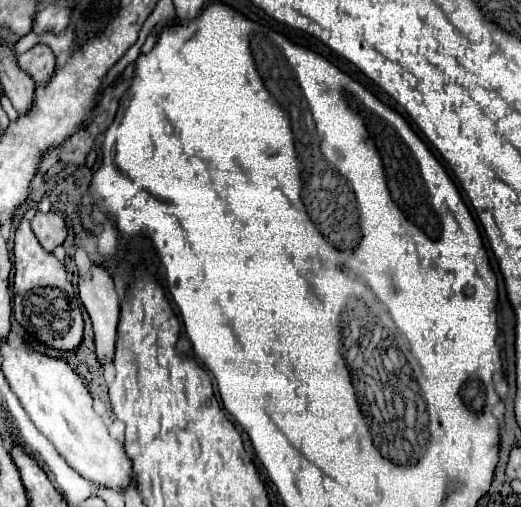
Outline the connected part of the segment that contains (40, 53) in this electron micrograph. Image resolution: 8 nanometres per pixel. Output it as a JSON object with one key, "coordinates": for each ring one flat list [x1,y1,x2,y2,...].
{"coordinates":[[34,45,30,51,22,53,16,57,16,63,22,71,26,71,36,85,48,83,54,77,54,53,50,51,48,45]]}

